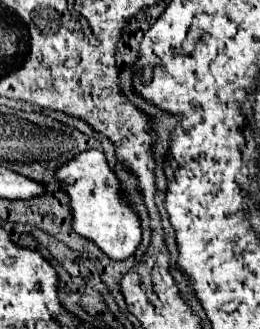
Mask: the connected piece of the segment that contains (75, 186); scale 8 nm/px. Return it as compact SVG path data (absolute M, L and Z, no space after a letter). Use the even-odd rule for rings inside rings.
M92 149L80 157L74 157L68 161L68 165L62 165L58 169L58 179L72 199L76 233L94 241L114 261L124 261L138 251L142 241L138 211L130 205L130 199L122 189L122 181L116 177L114 169L110 169L102 151Z

